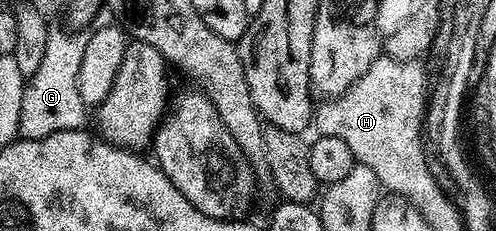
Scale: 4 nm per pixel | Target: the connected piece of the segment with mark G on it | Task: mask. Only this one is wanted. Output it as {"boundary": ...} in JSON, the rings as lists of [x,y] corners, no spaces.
{"boundary":[[[56,27],[49,30],[44,59],[41,60],[40,67],[36,68],[35,73],[25,78],[24,95],[20,99],[19,138],[27,141],[44,139],[65,129],[82,129],[85,126],[88,106],[81,101],[77,76],[90,33],[70,32],[74,33],[64,33]]]}

